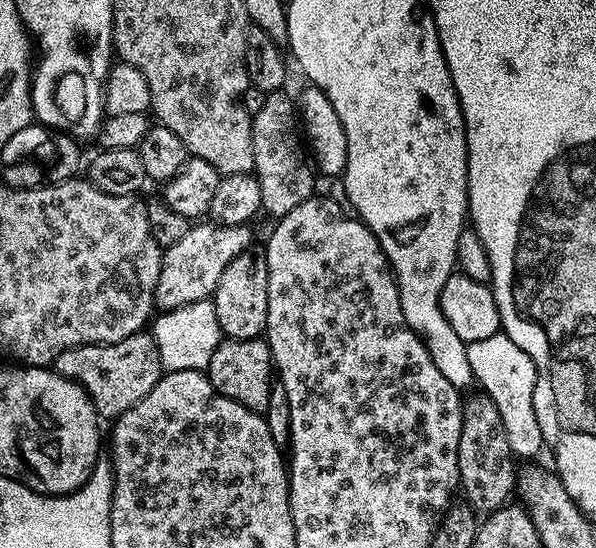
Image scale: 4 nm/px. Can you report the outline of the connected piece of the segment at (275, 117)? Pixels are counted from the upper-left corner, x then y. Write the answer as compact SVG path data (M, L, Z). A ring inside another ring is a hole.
M284 89L274 90L272 92L266 93L264 95L265 98L261 102L261 107L258 108L257 114L256 110L255 113L252 115L253 120L253 165L255 167L255 174L258 179L258 182L261 185L261 204L262 207L267 211L270 210L271 213L274 214L274 217L280 218L284 214L289 214L292 212L293 209L296 208L299 204L303 204L306 200L311 197L314 197L315 191L313 190L317 186L317 178L313 175L313 170L315 172L314 163L311 161L311 154L310 151L307 149L306 143L303 141L303 130L302 127L299 125L299 114L298 111L295 109L295 102L288 98L290 95L286 93Z

